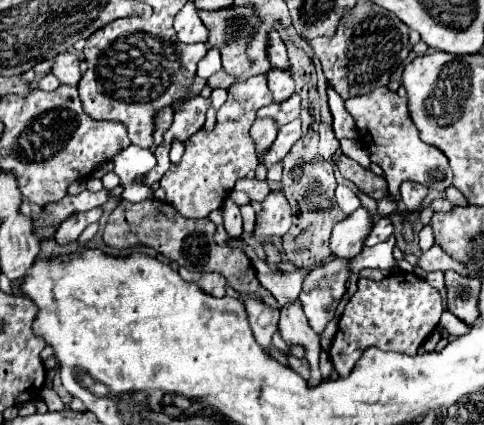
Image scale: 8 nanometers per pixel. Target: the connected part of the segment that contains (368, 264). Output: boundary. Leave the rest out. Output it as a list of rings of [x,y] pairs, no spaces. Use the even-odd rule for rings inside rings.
[[[390,236],[386,242],[380,242],[372,248],[362,248],[362,252],[358,256],[354,256],[348,264],[350,274],[358,274],[364,268],[396,268],[403,272],[413,273],[414,266],[406,260],[394,260],[392,250],[394,250],[394,238]]]

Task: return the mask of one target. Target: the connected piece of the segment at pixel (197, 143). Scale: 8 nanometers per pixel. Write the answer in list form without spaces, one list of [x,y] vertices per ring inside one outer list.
[[[264,74],[236,82],[228,88],[228,100],[216,112],[214,130],[206,132],[202,128],[184,142],[186,152],[182,160],[172,164],[160,180],[160,186],[166,192],[166,202],[172,204],[184,218],[206,218],[212,210],[222,206],[238,178],[244,178],[248,172],[256,170],[258,156],[250,138],[250,126],[256,118],[256,112],[270,102],[272,92]]]

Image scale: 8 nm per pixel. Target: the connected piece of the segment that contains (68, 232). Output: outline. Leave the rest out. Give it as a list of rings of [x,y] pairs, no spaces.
[[[94,208],[94,210],[82,212],[82,214],[70,216],[66,222],[62,222],[60,230],[56,232],[56,242],[58,242],[58,244],[70,244],[70,242],[76,242],[78,236],[82,234],[82,230],[84,230],[88,224],[98,222],[100,214],[102,214],[102,210],[100,210],[100,208]]]

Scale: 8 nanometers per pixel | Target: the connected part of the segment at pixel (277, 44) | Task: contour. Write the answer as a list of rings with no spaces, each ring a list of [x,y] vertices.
[[[270,30],[270,32],[268,32],[268,50],[266,50],[266,54],[268,54],[268,60],[270,60],[272,66],[284,68],[284,70],[290,68],[290,66],[288,66],[286,46],[284,46],[284,42],[282,42],[282,38],[278,36],[276,30]]]

